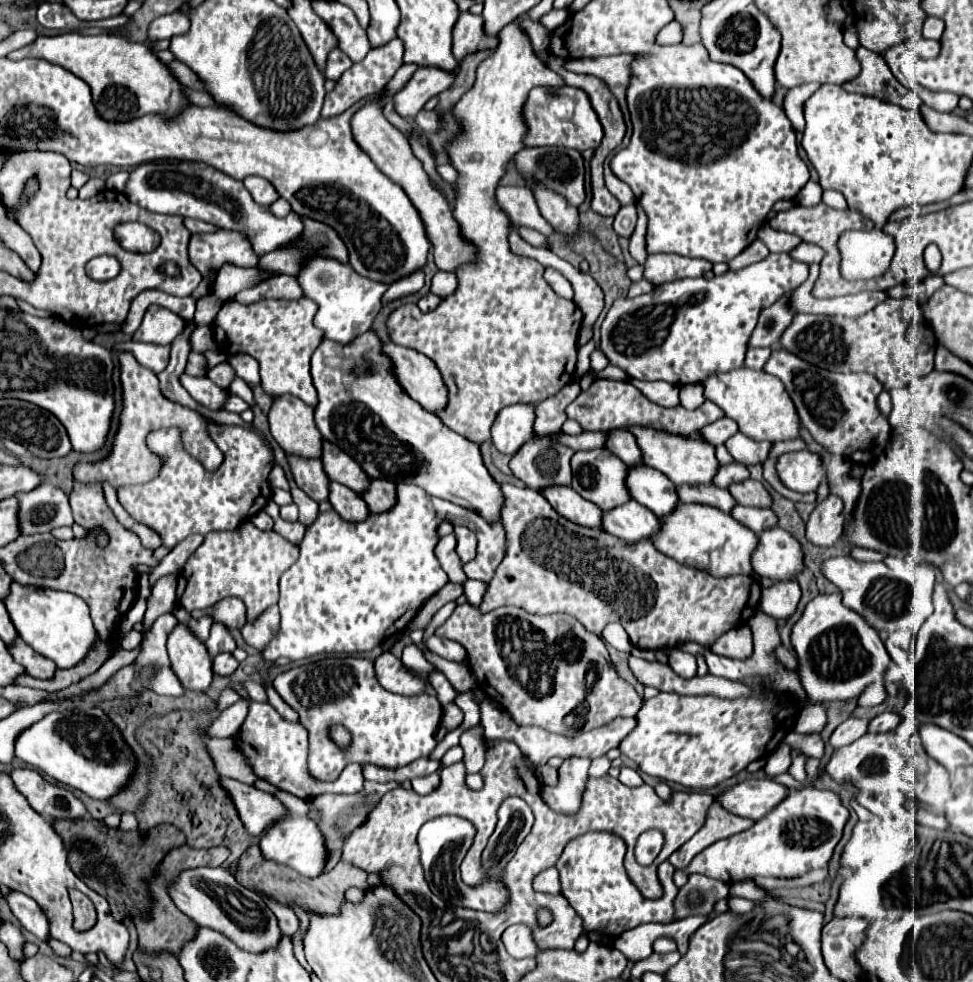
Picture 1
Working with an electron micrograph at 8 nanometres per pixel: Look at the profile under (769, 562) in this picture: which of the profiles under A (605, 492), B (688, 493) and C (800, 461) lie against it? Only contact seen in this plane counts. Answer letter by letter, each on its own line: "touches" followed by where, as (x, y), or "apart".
A: apart
B: apart
C: apart

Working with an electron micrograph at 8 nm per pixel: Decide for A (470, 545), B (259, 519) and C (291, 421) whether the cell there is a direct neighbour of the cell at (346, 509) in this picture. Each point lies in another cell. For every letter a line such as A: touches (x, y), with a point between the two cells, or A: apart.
A: apart
B: apart
C: apart

